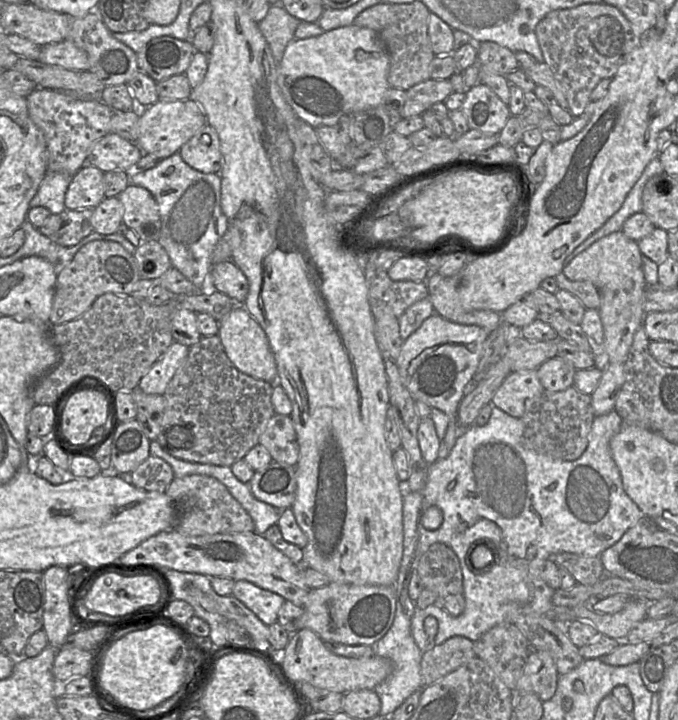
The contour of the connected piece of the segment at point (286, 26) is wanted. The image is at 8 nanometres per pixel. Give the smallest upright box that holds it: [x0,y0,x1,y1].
[258,5,300,63]

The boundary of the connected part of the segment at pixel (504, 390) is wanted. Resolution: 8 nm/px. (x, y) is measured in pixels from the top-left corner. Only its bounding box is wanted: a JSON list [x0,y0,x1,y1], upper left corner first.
[490,370,544,418]

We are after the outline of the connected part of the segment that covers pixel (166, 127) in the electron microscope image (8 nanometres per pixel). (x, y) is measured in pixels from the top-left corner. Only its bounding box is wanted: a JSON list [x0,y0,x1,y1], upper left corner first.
[132,98,206,160]

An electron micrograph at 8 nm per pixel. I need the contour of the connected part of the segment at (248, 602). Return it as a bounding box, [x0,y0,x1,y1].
[232,580,286,626]

